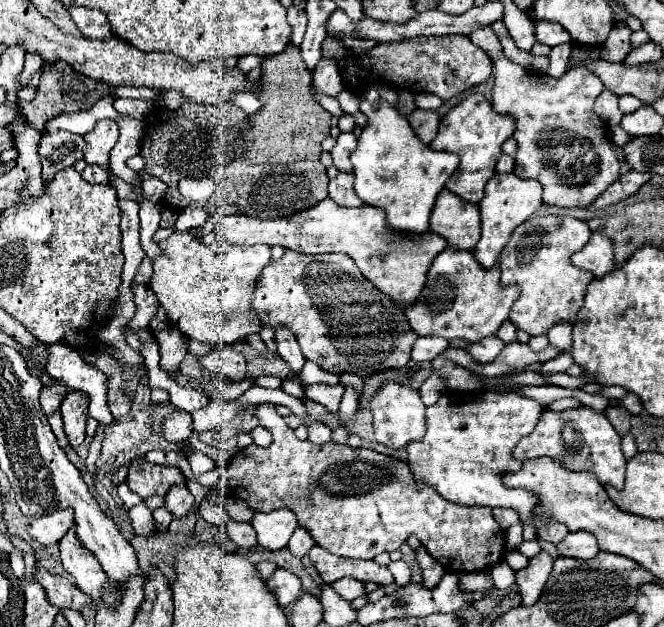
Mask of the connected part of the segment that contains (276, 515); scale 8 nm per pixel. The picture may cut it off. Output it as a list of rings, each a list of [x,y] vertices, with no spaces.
[[[277,509],[271,513],[255,513],[251,525],[257,531],[257,543],[263,549],[279,551],[287,547],[287,541],[297,527],[297,517],[289,509]]]

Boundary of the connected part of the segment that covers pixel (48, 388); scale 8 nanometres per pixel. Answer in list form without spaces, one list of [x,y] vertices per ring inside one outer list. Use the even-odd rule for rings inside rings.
[[[53,379],[53,383],[43,383],[43,389],[41,389],[41,407],[47,415],[51,415],[53,411],[59,409],[61,401],[65,399],[67,391],[73,391],[71,387],[67,387],[63,381],[59,379]]]

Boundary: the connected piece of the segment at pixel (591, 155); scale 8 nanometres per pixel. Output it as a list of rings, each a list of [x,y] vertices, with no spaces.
[[[491,27],[478,28],[469,38],[493,59],[493,109],[515,117],[517,123],[513,139],[519,149],[513,173],[539,181],[545,205],[567,209],[589,207],[619,179],[621,167],[615,145],[607,137],[607,125],[593,111],[593,103],[603,91],[601,79],[587,67],[569,69],[561,79],[531,73],[503,55]]]

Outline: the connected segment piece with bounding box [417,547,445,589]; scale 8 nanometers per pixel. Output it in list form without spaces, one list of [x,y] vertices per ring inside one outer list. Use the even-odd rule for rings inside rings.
[[[423,547],[417,549],[417,561],[419,561],[421,573],[423,573],[423,585],[429,587],[429,589],[435,587],[441,581],[443,573],[445,573],[445,569],[441,567],[441,563],[435,561]]]

